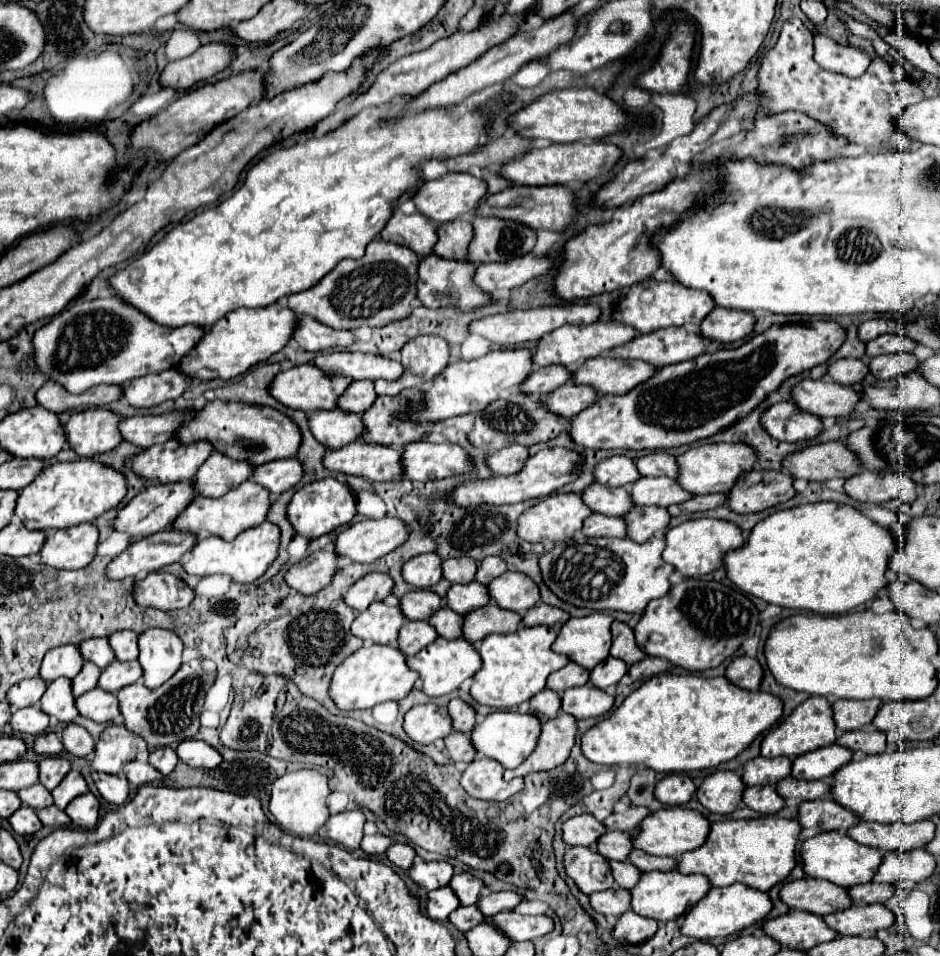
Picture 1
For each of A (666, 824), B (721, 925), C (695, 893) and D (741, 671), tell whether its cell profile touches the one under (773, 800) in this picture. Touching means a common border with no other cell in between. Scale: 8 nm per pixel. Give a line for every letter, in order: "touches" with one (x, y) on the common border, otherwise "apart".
A: apart
B: apart
C: apart
D: apart

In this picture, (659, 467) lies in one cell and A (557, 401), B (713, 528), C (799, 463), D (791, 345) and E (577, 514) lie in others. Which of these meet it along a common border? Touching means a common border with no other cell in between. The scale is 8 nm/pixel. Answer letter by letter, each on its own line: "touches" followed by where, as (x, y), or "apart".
A: apart
B: apart
C: apart
D: touches (658, 449)
E: apart

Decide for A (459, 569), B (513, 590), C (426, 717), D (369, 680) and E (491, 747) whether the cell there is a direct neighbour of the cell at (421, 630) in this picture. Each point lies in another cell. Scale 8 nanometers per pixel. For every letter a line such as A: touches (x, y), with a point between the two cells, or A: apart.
A: apart
B: apart
C: apart
D: touches (401, 651)
E: apart

